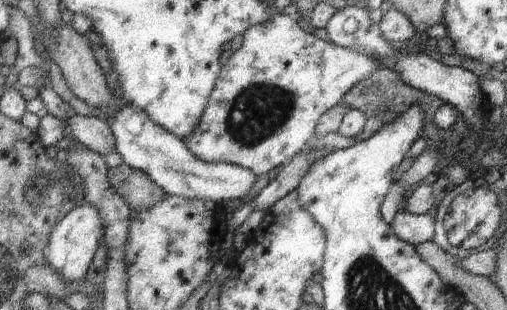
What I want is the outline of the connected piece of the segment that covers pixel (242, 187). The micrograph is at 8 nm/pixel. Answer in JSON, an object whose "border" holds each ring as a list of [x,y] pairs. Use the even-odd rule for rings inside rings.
{"border":[[[131,104],[124,106],[112,119],[110,126],[117,140],[116,152],[120,154],[123,162],[148,174],[167,195],[223,203],[225,200],[243,198],[257,180],[257,174],[244,166],[201,160],[193,154],[188,143],[159,126],[157,122],[153,122],[153,118],[147,112],[137,110]]]}

